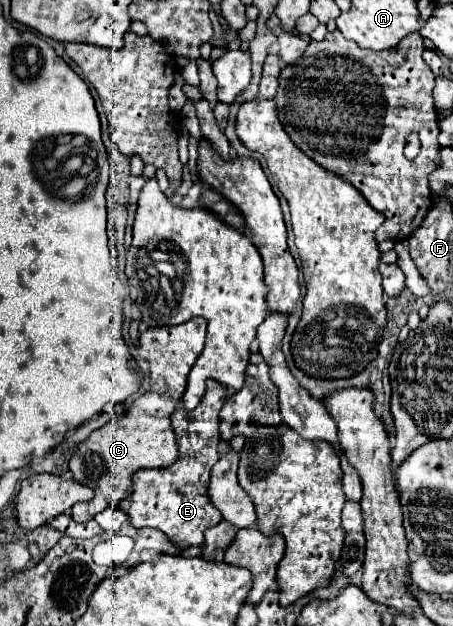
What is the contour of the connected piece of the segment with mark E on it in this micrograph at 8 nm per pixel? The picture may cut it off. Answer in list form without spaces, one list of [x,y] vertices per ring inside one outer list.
[[[207,380],[207,392],[195,410],[177,408],[171,416],[173,430],[177,434],[179,458],[175,464],[159,470],[139,470],[133,474],[133,494],[119,502],[119,508],[129,516],[129,522],[135,528],[157,528],[165,532],[177,546],[201,546],[203,532],[207,524],[219,520],[219,512],[213,508],[207,486],[211,468],[219,460],[219,412],[227,398],[227,388],[215,380]]]

